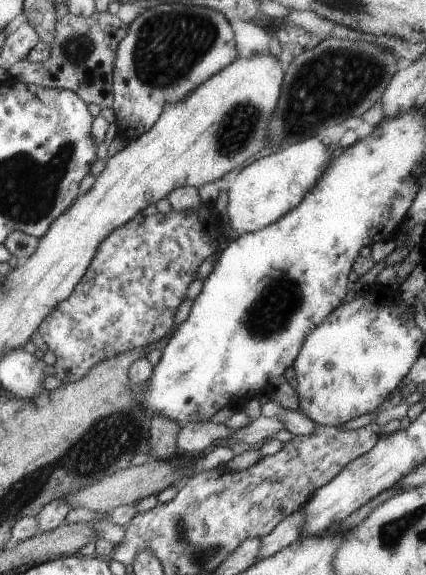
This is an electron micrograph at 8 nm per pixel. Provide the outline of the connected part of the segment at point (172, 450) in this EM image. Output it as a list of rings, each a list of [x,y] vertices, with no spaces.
[[[159,416],[150,419],[151,459],[168,460],[179,454],[178,440],[182,425],[179,421]]]

